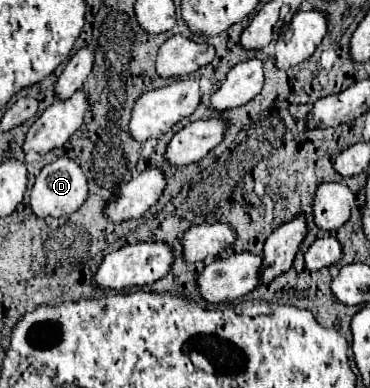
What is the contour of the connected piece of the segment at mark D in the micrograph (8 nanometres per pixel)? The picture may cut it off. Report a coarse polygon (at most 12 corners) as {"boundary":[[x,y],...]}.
{"boundary":[[62,156],[44,166],[32,212],[58,218],[88,198],[84,170]]}

